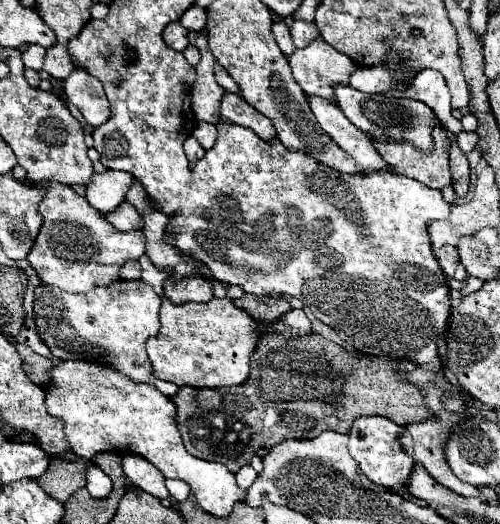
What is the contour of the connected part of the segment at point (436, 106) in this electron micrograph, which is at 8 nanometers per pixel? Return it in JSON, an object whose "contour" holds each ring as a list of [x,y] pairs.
{"contour":[[[438,70],[418,72],[418,76],[414,78],[414,84],[410,86],[410,90],[406,90],[406,94],[388,92],[388,96],[406,96],[406,98],[422,100],[422,102],[426,102],[426,106],[430,106],[438,114],[438,120],[448,130],[452,130],[454,134],[458,134],[462,130],[460,122],[454,120],[454,116],[452,116],[450,92],[448,92],[444,76]]]}

